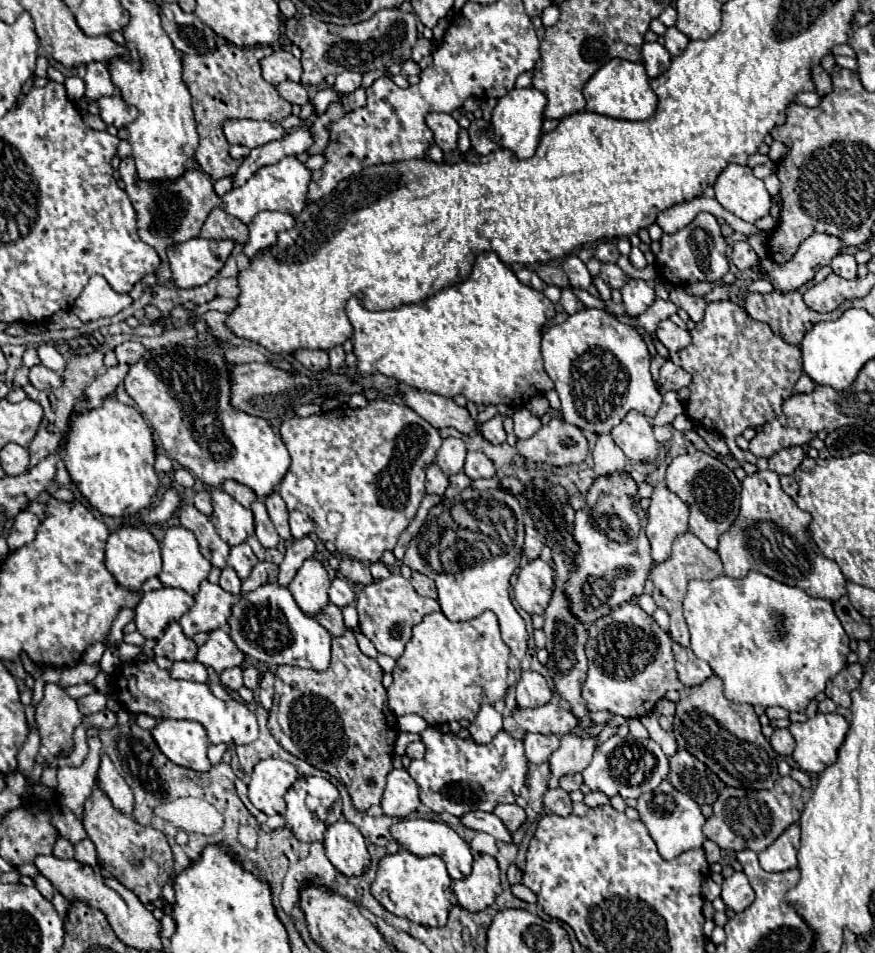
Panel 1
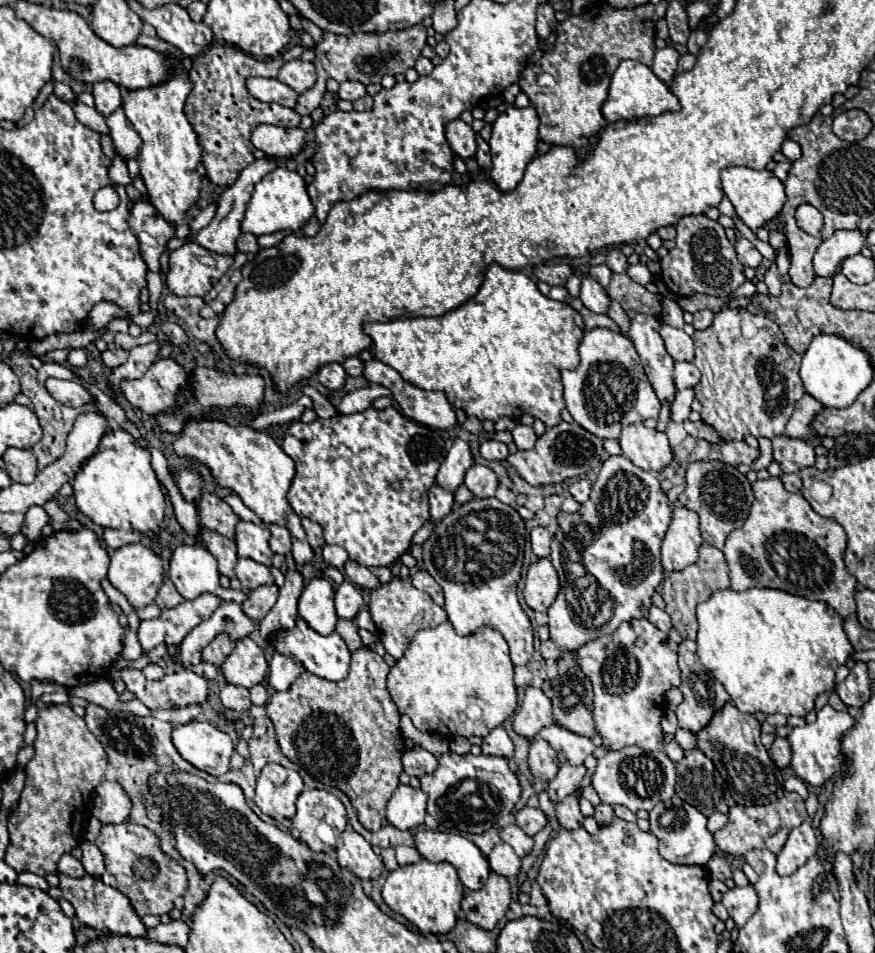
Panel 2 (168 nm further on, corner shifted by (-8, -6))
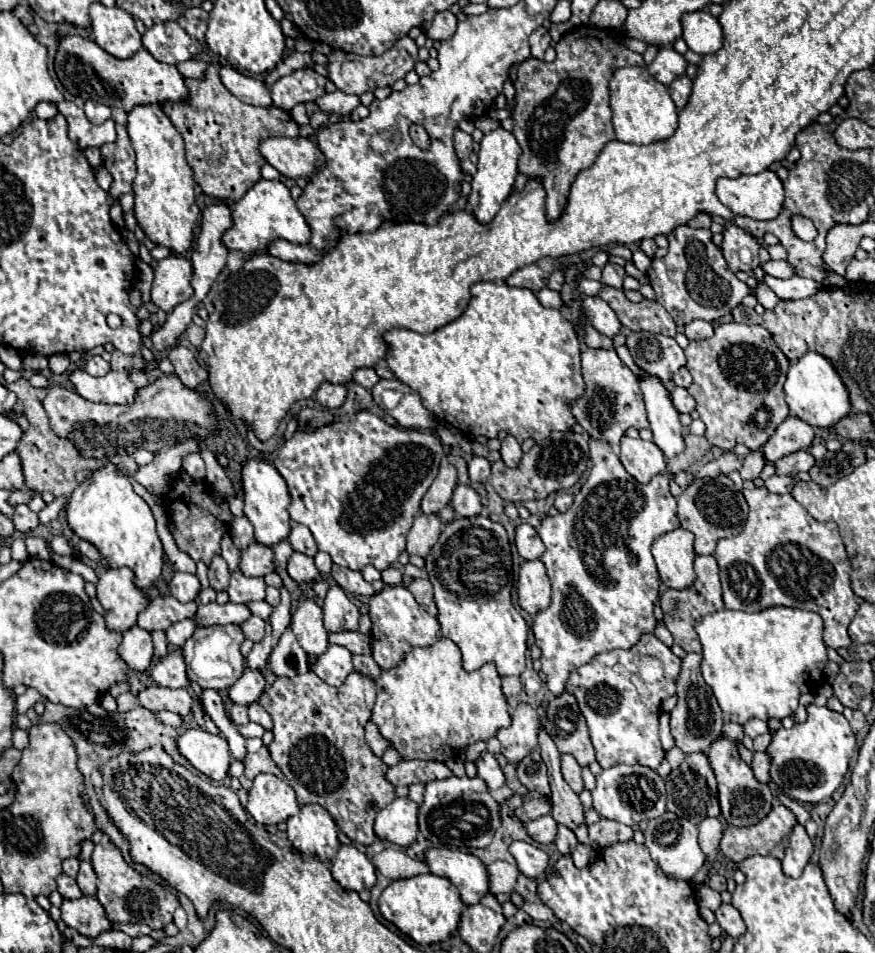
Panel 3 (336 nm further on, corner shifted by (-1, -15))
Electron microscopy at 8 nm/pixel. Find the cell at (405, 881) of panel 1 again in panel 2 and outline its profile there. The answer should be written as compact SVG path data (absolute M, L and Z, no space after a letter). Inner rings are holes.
M426 859L390 871L382 887L384 903L392 911L404 915L422 933L434 933L434 935L446 935L454 929L460 913L462 895L464 895L464 885L460 883L456 869L450 863L432 863Z

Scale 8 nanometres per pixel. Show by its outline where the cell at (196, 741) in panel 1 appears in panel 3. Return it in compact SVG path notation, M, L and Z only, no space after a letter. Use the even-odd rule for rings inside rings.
M191 728L177 738L177 746L179 752L205 776L213 780L223 780L227 776L231 754L223 736Z

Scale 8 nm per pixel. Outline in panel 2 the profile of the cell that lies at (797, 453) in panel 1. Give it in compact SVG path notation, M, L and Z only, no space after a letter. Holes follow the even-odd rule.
M774 437L772 439L774 461L780 465L782 473L800 473L804 467L814 465L814 447L808 445L804 439L794 437Z

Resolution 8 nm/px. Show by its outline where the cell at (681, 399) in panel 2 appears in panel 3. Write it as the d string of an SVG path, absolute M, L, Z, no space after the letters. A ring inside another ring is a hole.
M671 386L671 398L673 398L673 404L675 404L677 412L693 412L695 410L695 400L687 392L687 388Z

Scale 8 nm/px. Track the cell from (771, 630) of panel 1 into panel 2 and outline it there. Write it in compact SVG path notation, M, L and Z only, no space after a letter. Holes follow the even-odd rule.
M718 589L708 601L700 603L698 615L698 659L716 681L724 685L732 703L742 713L762 711L804 717L814 709L814 701L820 693L834 691L836 667L844 665L852 655L852 645L842 629L842 617L824 601L810 601L798 595L790 595L780 589L758 589L736 593L734 589Z

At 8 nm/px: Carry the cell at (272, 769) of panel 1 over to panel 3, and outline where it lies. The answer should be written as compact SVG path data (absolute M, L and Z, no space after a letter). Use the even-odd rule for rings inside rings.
M257 774L249 790L247 812L263 826L277 826L299 812L293 788L273 774Z

